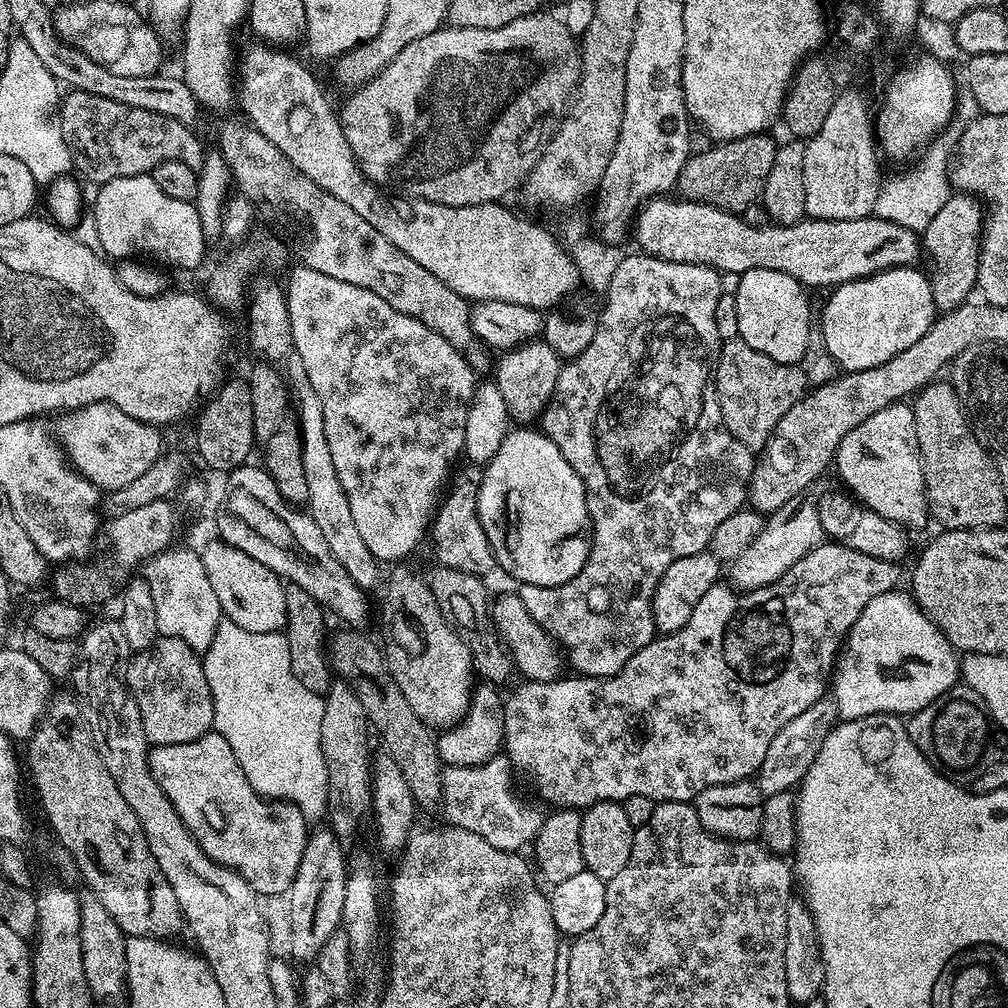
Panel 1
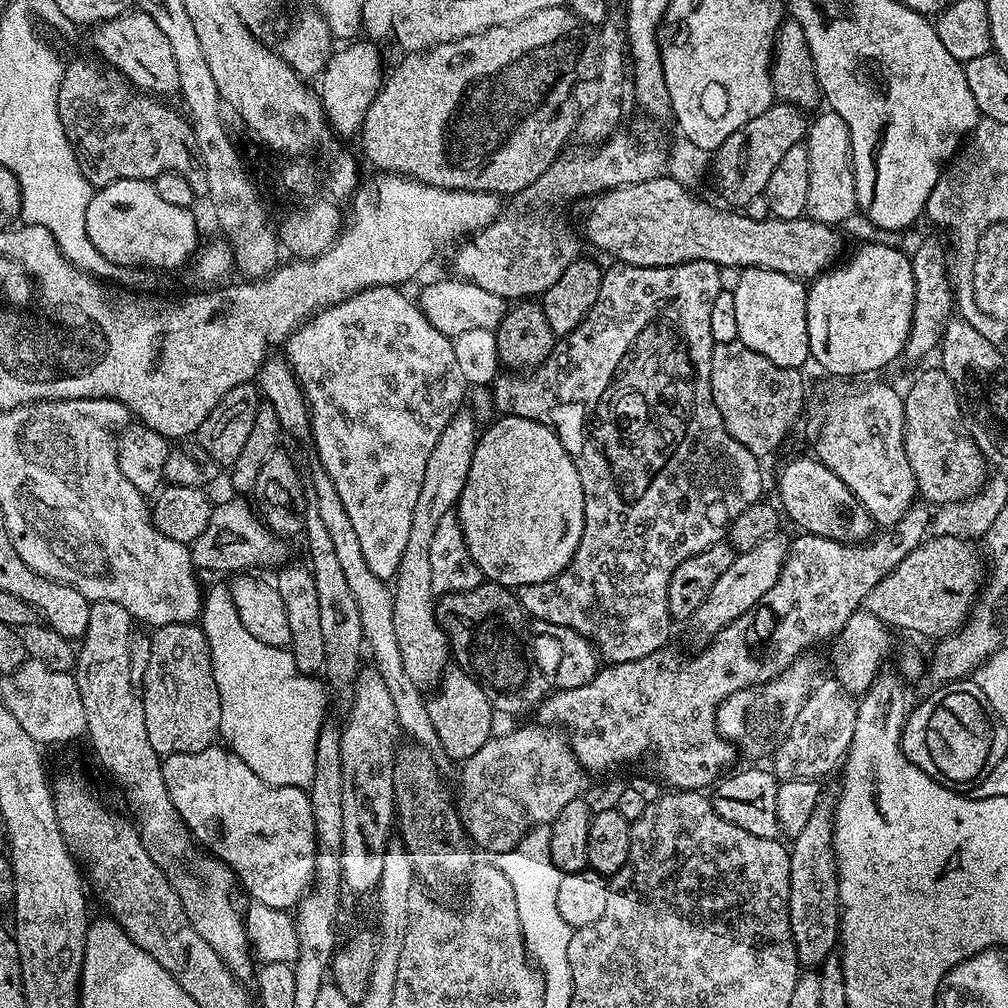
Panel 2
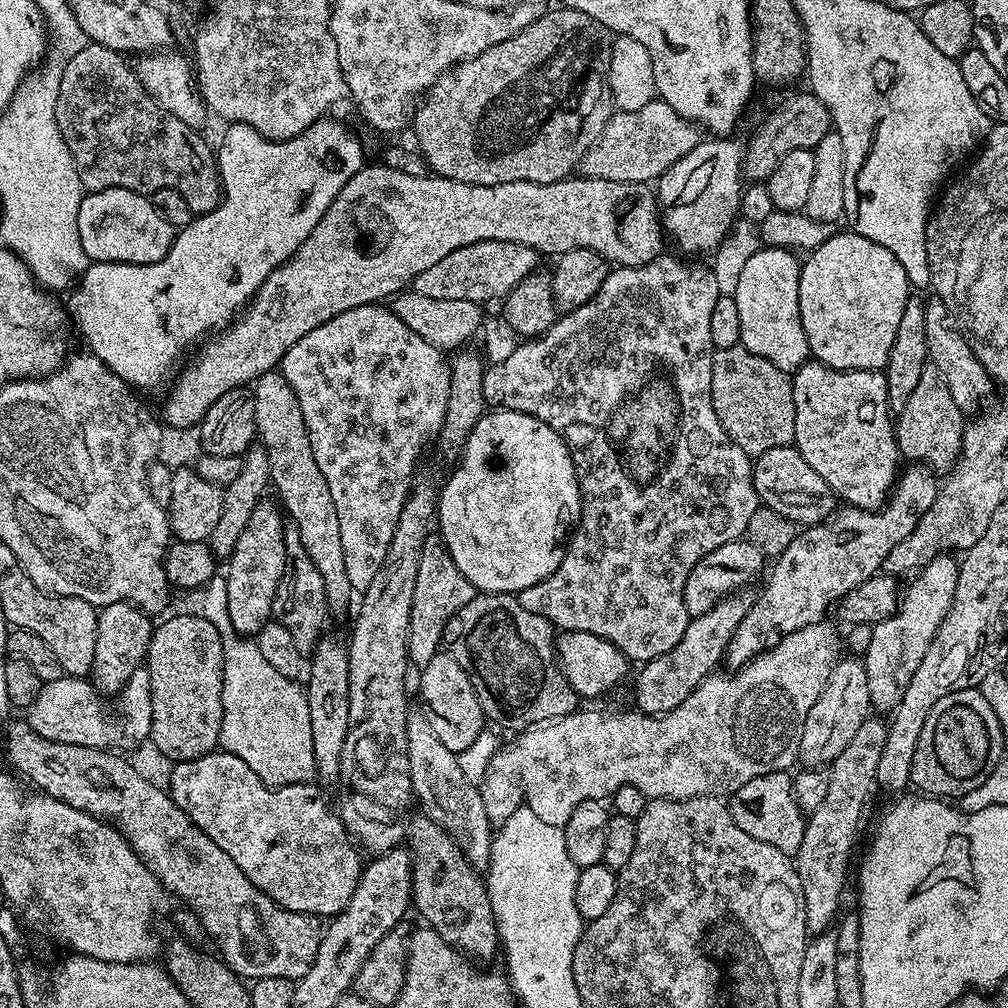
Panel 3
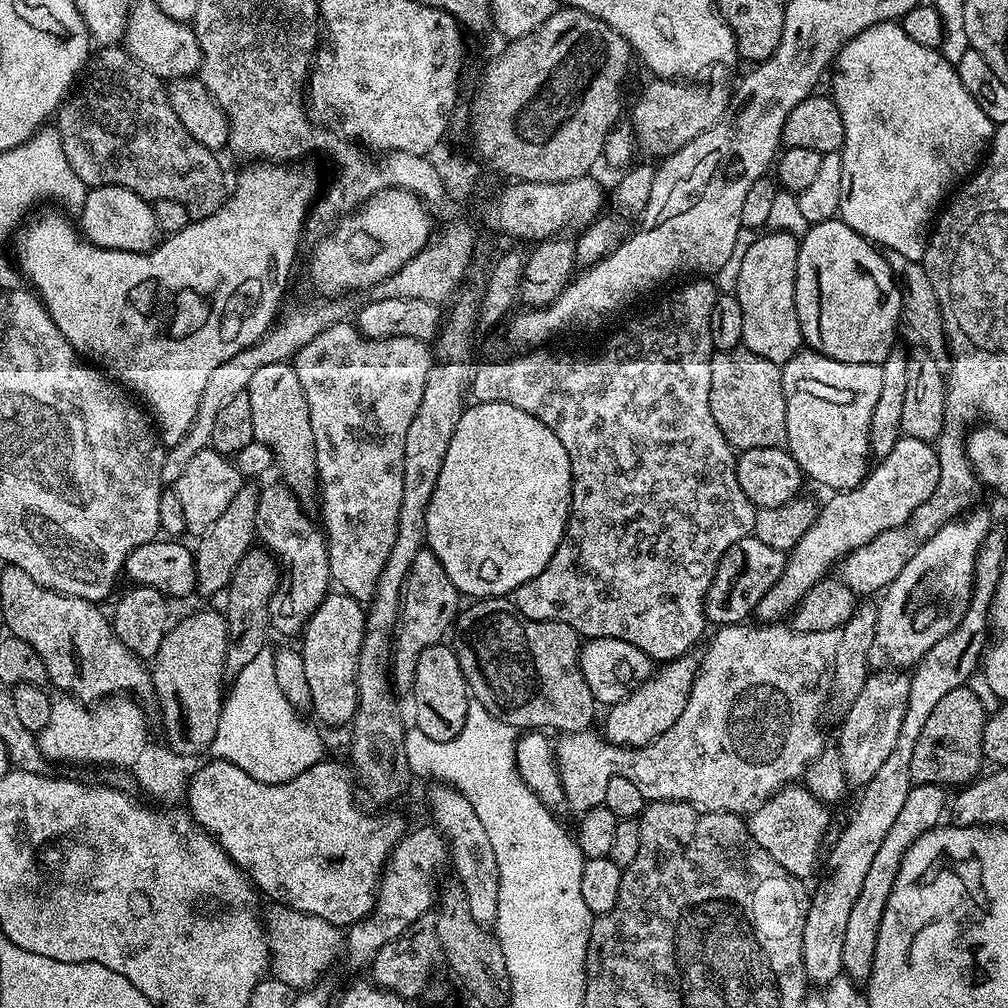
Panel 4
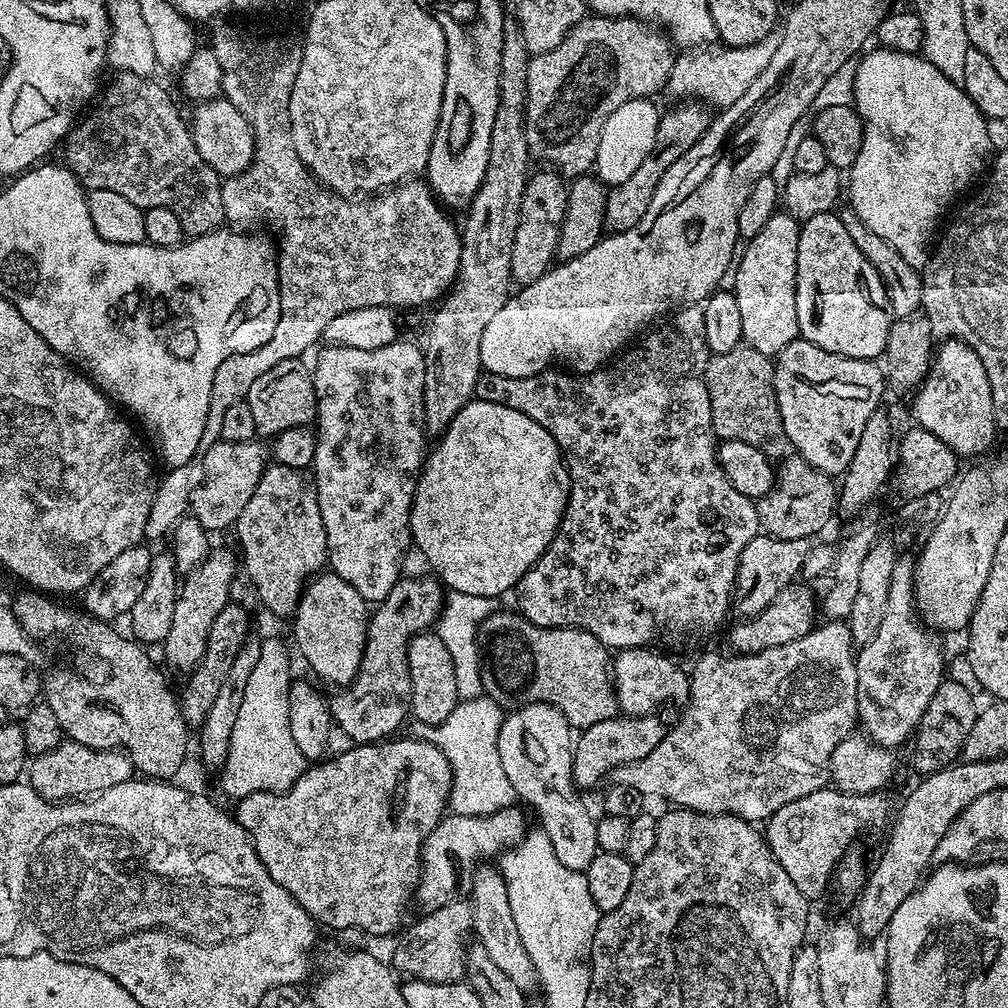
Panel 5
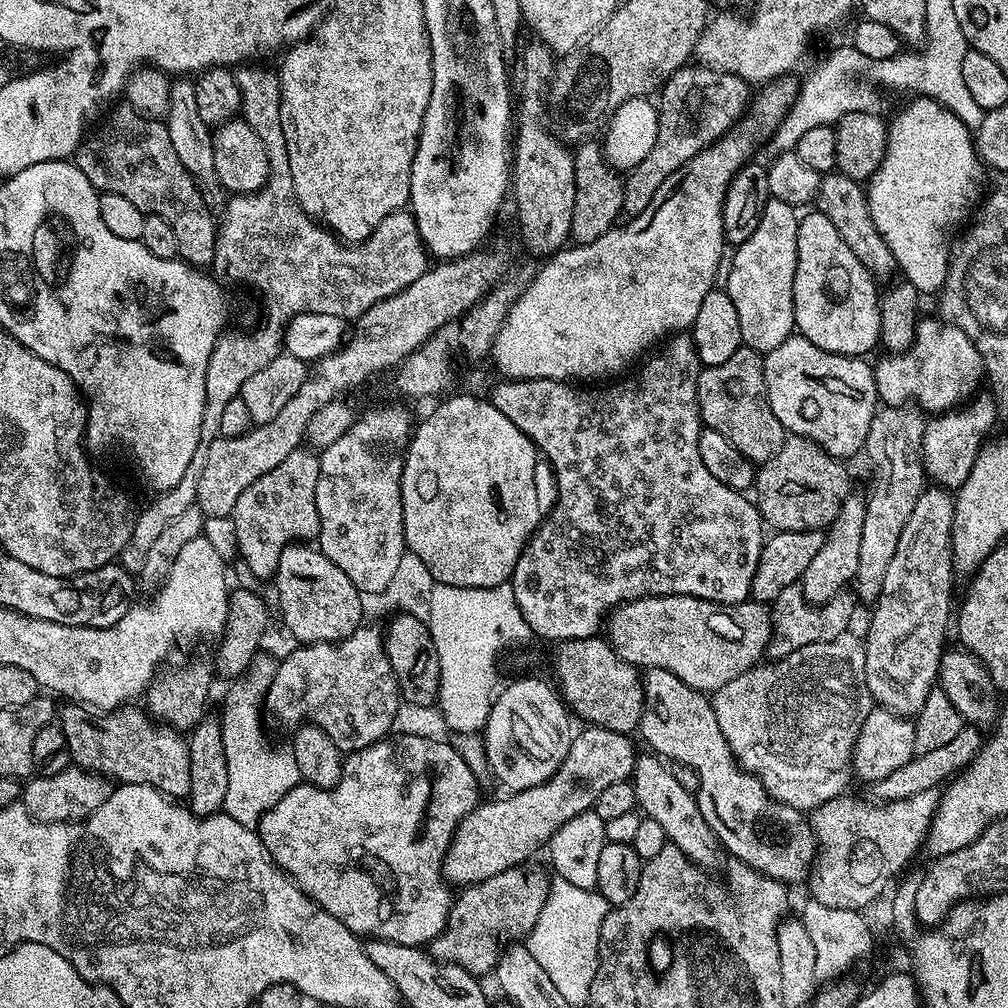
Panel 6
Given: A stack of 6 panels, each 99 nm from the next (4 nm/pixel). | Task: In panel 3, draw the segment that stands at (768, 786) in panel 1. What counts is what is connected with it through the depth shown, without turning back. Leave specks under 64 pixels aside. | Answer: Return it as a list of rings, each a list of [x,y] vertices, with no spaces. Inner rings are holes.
[[[860,658],[852,659],[856,660],[837,660],[830,674],[830,682],[826,682],[826,690],[822,690],[818,702],[810,706],[800,743],[799,763],[805,769],[820,770],[831,765],[838,758],[838,754],[846,750],[846,745],[850,743],[850,738],[854,738],[858,726],[862,726],[862,722],[869,719],[872,699],[864,662]]]

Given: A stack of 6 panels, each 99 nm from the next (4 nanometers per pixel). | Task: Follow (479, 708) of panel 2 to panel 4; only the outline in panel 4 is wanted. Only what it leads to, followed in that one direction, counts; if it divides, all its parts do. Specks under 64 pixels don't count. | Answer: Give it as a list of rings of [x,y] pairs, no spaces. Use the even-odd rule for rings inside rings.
[[[441,642],[422,650],[418,657],[418,674],[410,693],[411,699],[416,699],[414,726],[422,730],[426,738],[434,738],[434,742],[450,742],[450,738],[458,738],[458,734],[462,734],[470,699],[468,683],[462,674],[455,647],[448,645],[447,648],[446,645]]]

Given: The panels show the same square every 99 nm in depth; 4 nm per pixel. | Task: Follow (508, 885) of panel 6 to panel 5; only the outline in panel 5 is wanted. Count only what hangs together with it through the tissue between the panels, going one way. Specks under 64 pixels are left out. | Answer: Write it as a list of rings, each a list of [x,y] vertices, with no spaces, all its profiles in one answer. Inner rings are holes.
[[[467,899],[455,900],[446,906],[438,906],[438,910],[433,912],[425,912],[419,917],[421,920],[409,930],[405,931],[404,945],[396,952],[395,967],[399,969],[405,977],[414,980],[425,980],[426,982],[434,982],[435,984],[455,984],[465,979],[464,971],[466,970],[466,962],[470,951],[470,943],[468,944],[468,936],[473,935],[472,931],[472,905]]]

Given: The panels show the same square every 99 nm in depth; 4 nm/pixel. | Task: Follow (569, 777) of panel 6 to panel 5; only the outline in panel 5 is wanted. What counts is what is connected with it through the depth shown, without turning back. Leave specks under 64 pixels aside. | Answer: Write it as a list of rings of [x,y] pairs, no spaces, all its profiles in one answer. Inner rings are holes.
[[[617,714],[606,722],[594,722],[594,726],[583,729],[575,737],[572,754],[572,780],[577,789],[592,788],[603,776],[607,777],[613,768],[623,764],[638,762],[646,758],[662,742],[666,724],[659,720],[659,715],[626,716]],[[513,806],[489,816],[445,814],[438,826],[430,830],[424,849],[420,852],[420,884],[414,895],[415,907],[417,904],[421,913],[433,912],[438,910],[438,906],[465,899],[472,890],[474,865],[485,858],[499,857],[518,842],[522,842],[529,827],[523,811],[525,812],[523,807]]]

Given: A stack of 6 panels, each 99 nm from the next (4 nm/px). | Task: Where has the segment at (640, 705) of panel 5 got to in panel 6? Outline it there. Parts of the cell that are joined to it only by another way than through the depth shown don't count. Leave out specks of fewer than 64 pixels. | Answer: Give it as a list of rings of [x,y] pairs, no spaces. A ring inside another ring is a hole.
[[[649,668],[643,673],[642,679],[644,713],[640,719],[638,736],[652,747],[649,749],[655,755],[673,765],[685,764],[690,771],[696,772],[697,785],[695,784],[694,795],[702,810],[702,818],[706,818],[710,830],[714,830],[725,853],[731,857],[736,856],[734,858],[739,863],[779,880],[785,886],[793,886],[792,884],[798,883],[799,880],[807,881],[818,856],[818,841],[812,832],[809,817],[794,806],[786,806],[772,799],[757,776],[741,769],[726,742],[726,734],[722,734],[722,726],[718,726],[712,701],[705,693],[686,686],[686,682],[682,682],[682,678],[678,678],[676,674],[670,674],[670,670]]]

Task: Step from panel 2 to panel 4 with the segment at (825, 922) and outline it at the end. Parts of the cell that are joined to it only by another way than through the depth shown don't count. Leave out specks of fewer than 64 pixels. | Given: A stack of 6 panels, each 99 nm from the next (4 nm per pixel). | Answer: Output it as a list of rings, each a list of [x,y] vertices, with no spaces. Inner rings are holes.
[[[876,670],[862,686],[862,694],[847,705],[844,725],[840,728],[840,757],[846,770],[849,785],[863,786],[878,774],[882,762],[886,762],[894,742],[898,742],[898,730],[902,730],[902,718],[906,718],[906,702],[910,694],[911,679],[900,670]]]

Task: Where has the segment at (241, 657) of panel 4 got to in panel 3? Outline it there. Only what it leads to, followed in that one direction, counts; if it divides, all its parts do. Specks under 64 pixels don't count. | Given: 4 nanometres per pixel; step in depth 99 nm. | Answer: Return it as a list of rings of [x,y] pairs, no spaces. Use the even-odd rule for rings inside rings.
[[[265,498],[258,506],[254,506],[254,514],[250,514],[250,522],[246,522],[246,530],[238,537],[238,546],[234,546],[231,556],[227,557],[228,569],[223,573],[226,578],[226,610],[230,614],[230,626],[245,638],[255,637],[262,626],[269,623],[272,616],[272,603],[278,590],[278,582],[284,573],[286,566],[286,542],[284,541],[284,529],[286,516],[279,503]]]

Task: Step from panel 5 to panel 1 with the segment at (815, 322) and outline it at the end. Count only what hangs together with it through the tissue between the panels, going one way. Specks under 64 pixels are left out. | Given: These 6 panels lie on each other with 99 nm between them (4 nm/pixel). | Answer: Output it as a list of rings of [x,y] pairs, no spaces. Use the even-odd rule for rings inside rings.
[[[916,266],[887,268],[885,272],[863,276],[861,280],[835,285],[827,293],[828,301],[818,312],[818,334],[820,330],[824,339],[822,347],[837,369],[861,372],[882,366],[890,362],[894,354],[902,354],[902,350],[914,346],[914,342],[930,330],[938,309],[931,281],[918,269]]]

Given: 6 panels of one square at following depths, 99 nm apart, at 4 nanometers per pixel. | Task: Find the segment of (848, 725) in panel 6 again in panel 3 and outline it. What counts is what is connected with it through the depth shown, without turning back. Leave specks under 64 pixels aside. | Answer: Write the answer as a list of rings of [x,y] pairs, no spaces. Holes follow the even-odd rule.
[[[828,622],[811,624],[802,630],[794,630],[789,636],[782,636],[774,647],[769,648],[762,655],[754,657],[750,663],[729,671],[727,673],[729,676],[720,676],[721,674],[707,676],[692,691],[690,698],[686,698],[686,702],[682,702],[674,710],[665,712],[662,716],[646,716],[639,710],[624,712],[621,716],[616,712],[577,710],[565,716],[551,716],[549,720],[532,724],[519,734],[513,735],[516,737],[505,748],[504,745],[497,747],[494,758],[488,764],[484,779],[479,781],[478,787],[482,794],[482,802],[486,802],[486,814],[493,822],[502,822],[506,818],[510,818],[510,814],[514,814],[516,808],[525,804],[527,808],[534,810],[534,814],[538,814],[538,818],[542,818],[542,822],[550,822],[550,826],[563,828],[566,822],[570,822],[570,814],[574,814],[575,808],[580,803],[591,800],[607,801],[612,793],[618,790],[618,786],[638,786],[638,790],[642,790],[644,796],[654,800],[685,800],[695,796],[728,798],[733,792],[746,786],[746,782],[750,782],[750,778],[758,778],[762,774],[788,772],[791,769],[791,764],[795,765],[799,761],[800,743],[804,733],[804,723],[810,714],[810,706],[814,706],[814,702],[818,702],[822,690],[826,690],[826,682],[830,682],[830,674],[834,670],[837,660],[841,659],[840,644],[842,648],[841,633],[839,636],[828,625]]]

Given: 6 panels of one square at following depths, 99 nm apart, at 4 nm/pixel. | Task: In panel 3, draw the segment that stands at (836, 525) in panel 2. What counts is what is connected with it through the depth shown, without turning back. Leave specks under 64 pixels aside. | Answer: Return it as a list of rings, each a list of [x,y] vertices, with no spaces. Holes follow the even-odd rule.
[[[795,446],[766,450],[766,454],[755,457],[752,460],[752,481],[757,501],[797,526],[823,524],[838,507],[836,493],[822,482],[821,476]]]

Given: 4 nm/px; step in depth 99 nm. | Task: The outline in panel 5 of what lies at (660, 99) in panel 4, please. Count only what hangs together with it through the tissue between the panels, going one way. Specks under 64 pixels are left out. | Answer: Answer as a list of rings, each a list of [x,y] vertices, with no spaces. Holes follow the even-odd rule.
[[[767,36],[762,42],[754,42],[754,46],[729,48],[727,46],[700,46],[695,50],[684,50],[672,61],[672,69],[668,75],[666,92],[680,102],[703,102],[716,110],[729,108],[746,90],[750,90],[750,82],[766,70],[770,58],[774,58],[777,37]]]

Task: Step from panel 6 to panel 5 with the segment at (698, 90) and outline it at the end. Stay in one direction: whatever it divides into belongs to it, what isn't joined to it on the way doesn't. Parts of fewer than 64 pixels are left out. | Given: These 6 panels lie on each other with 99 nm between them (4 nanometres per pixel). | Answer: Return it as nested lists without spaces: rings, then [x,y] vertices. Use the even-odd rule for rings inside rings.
[[[680,102],[667,113],[661,115],[658,122],[657,137],[654,138],[654,146],[650,149],[650,154],[639,164],[638,170],[631,174],[626,182],[620,182],[607,189],[606,198],[606,218],[604,219],[605,229],[609,233],[625,232],[630,230],[630,226],[638,226],[642,222],[642,214],[646,214],[646,206],[650,206],[650,198],[654,198],[654,190],[658,190],[658,182],[662,182],[662,174],[706,134],[710,123],[709,109],[700,102]]]

